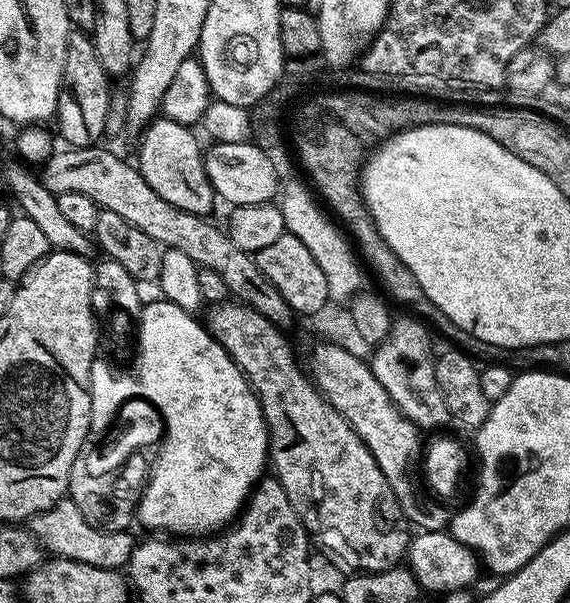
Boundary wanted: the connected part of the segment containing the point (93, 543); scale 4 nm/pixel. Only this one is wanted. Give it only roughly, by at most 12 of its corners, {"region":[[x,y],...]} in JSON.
{"region":[[70,498],[31,517],[52,557],[112,570],[137,543],[93,526]]}

